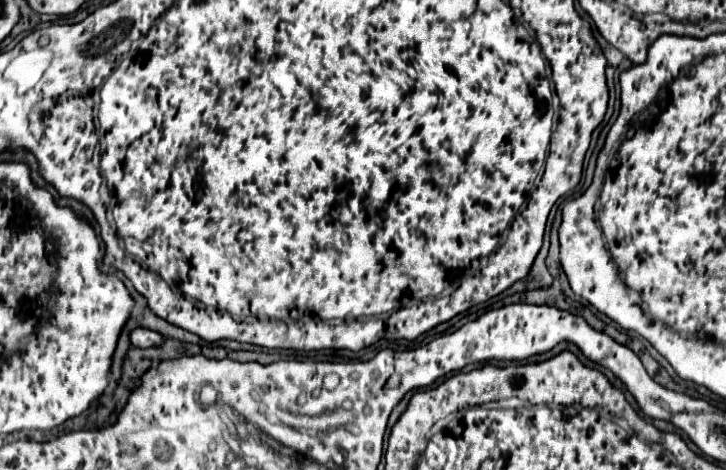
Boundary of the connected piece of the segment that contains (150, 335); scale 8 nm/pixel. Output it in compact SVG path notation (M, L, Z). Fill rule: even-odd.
M136 328L130 334L132 346L136 348L152 348L152 346L162 346L164 338L160 334L154 334L154 330L146 330L146 328Z

